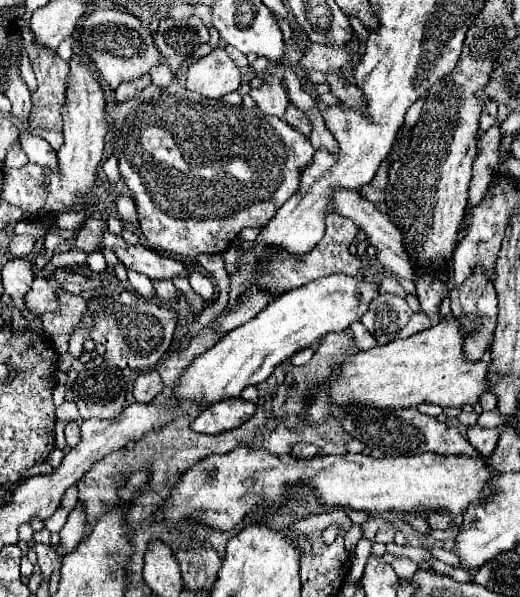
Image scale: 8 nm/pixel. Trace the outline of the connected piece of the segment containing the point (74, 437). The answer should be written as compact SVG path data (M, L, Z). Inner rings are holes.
M74 421L68 423L64 435L66 435L66 443L68 443L68 447L76 447L76 445L80 443L80 427L78 427L78 423L74 423Z

